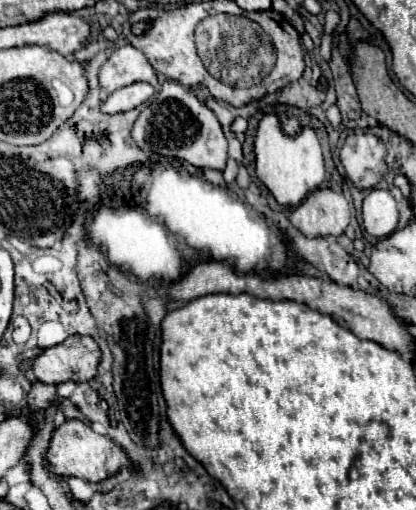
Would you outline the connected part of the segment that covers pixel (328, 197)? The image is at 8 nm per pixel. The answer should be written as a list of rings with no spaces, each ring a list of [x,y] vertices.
[[[316,189],[292,211],[290,223],[306,237],[338,237],[350,223],[350,207],[342,193]]]

